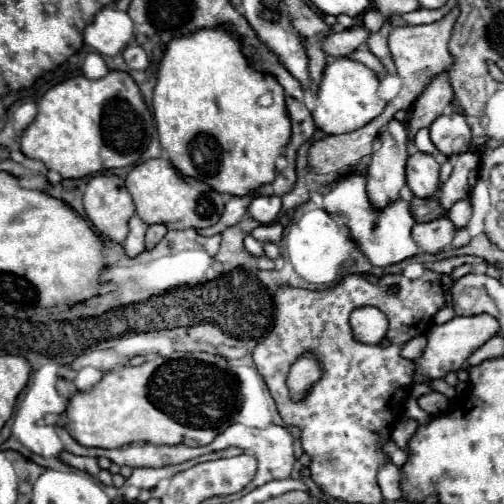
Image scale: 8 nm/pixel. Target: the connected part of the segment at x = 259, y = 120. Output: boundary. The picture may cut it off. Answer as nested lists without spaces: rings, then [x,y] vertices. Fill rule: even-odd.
[[[201,28],[201,32],[179,36],[165,48],[153,90],[153,114],[161,146],[181,174],[193,176],[221,194],[243,196],[261,184],[273,182],[275,160],[283,154],[283,148],[289,142],[291,124],[283,92],[281,84],[277,84],[271,74],[251,66],[249,58],[243,54],[241,40],[237,40],[229,28]],[[269,92],[271,102],[263,102]]]

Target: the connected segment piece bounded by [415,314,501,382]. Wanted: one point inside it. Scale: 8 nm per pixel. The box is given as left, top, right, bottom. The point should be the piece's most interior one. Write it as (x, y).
(450, 345)

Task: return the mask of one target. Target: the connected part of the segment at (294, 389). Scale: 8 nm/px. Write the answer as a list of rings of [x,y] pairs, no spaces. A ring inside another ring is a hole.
[[[303,354],[291,366],[291,372],[287,376],[287,384],[289,384],[293,400],[301,400],[307,394],[309,386],[313,386],[319,378],[321,378],[321,366],[319,366],[319,362],[315,360],[313,354]]]

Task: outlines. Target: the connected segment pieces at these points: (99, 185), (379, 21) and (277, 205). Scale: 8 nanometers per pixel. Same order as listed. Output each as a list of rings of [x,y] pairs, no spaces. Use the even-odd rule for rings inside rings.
[[[97,174],[87,182],[83,206],[93,226],[115,242],[123,242],[129,228],[127,222],[135,214],[133,198],[125,188],[125,180],[115,174]]]
[[[371,8],[365,12],[363,16],[363,24],[371,30],[371,32],[377,32],[385,22],[385,16],[381,16],[381,12],[377,12],[377,8]]]
[[[255,196],[249,204],[249,214],[259,224],[271,224],[281,210],[281,198],[279,196]]]

